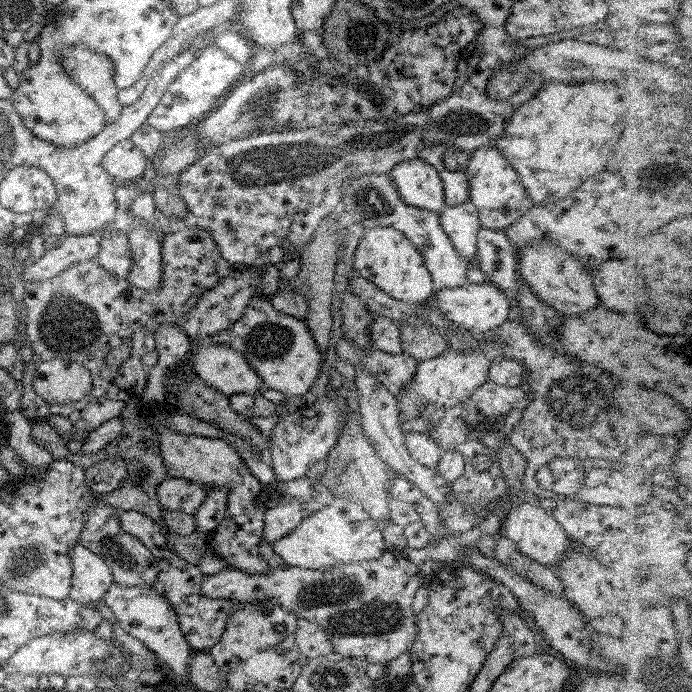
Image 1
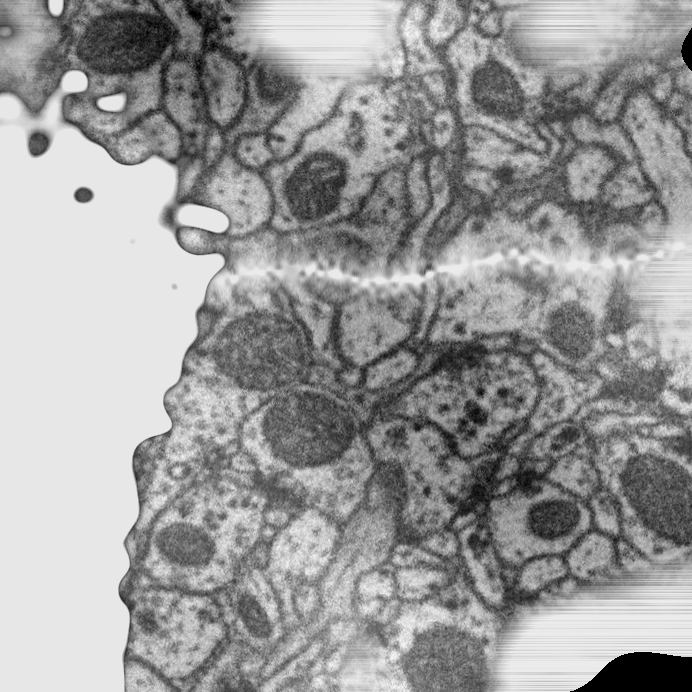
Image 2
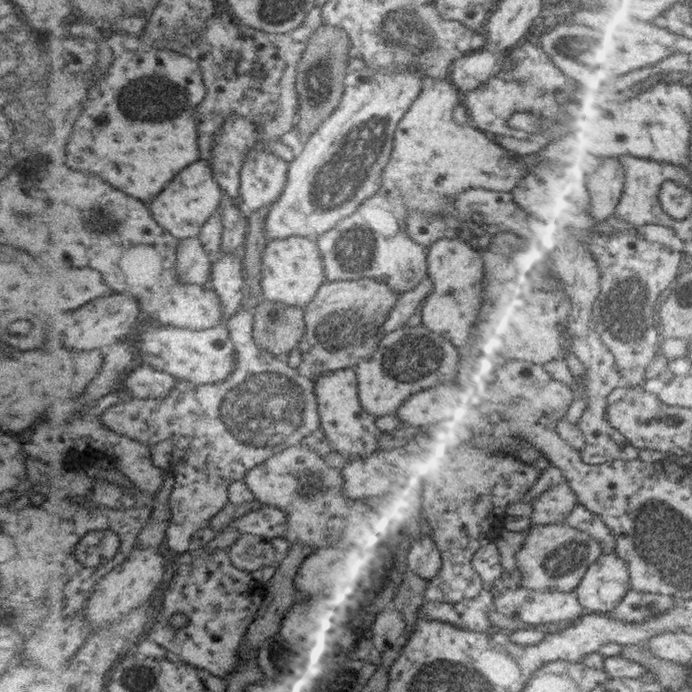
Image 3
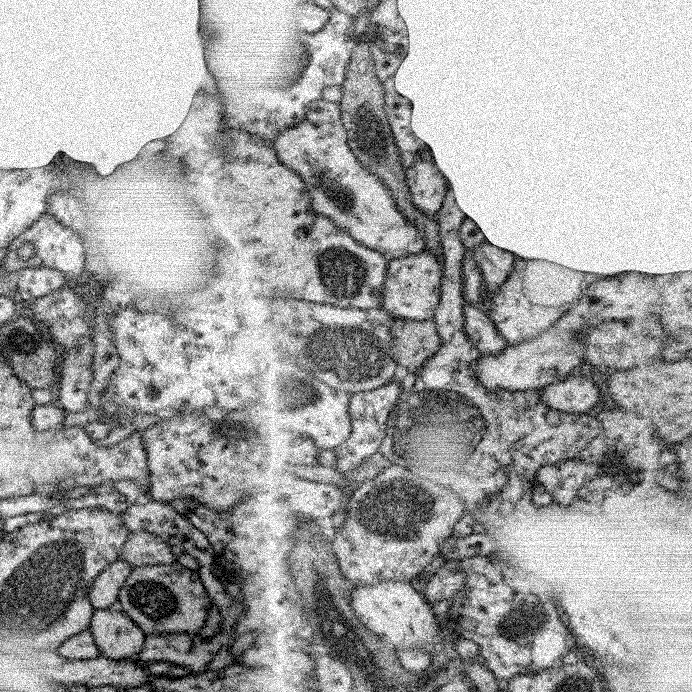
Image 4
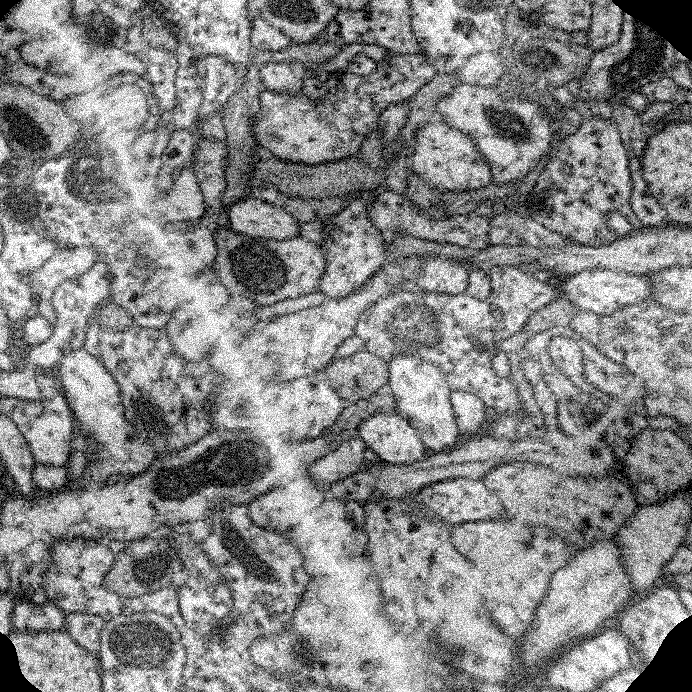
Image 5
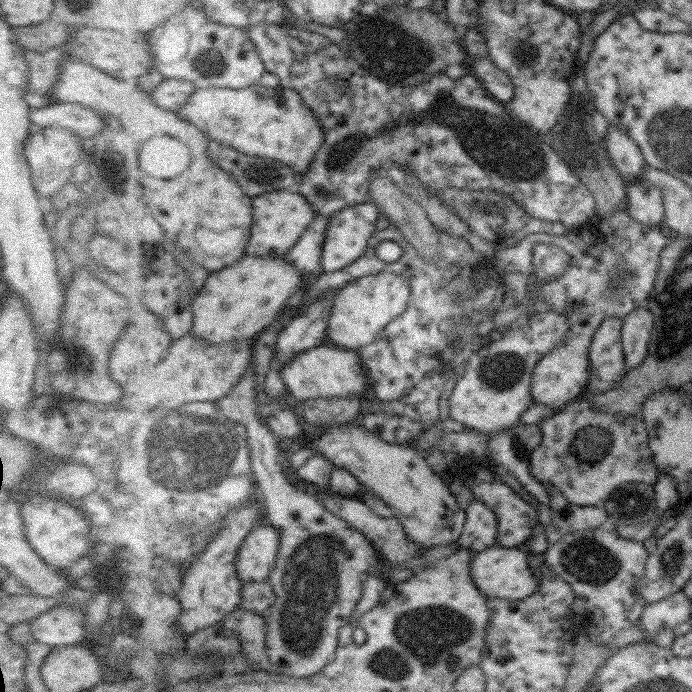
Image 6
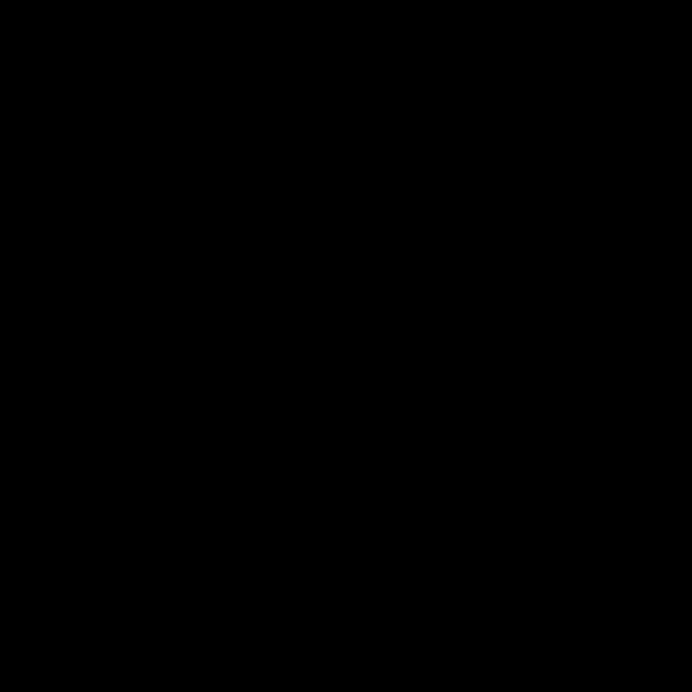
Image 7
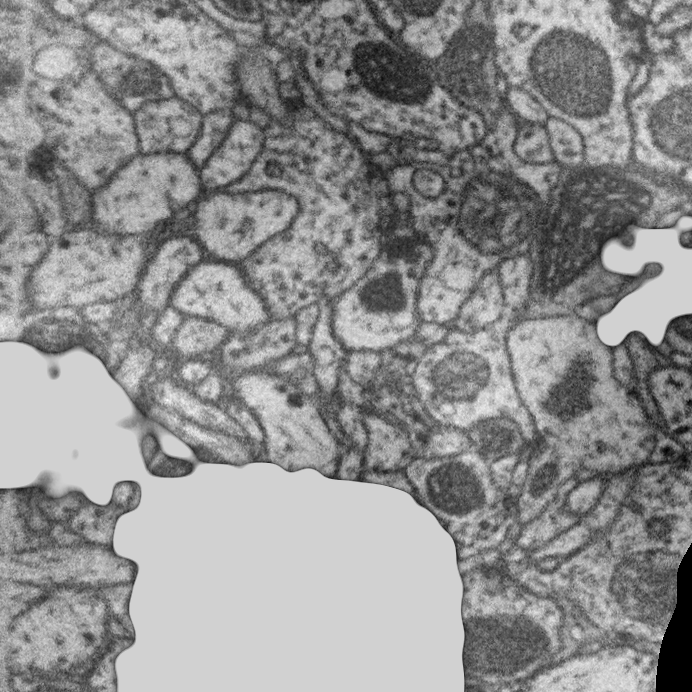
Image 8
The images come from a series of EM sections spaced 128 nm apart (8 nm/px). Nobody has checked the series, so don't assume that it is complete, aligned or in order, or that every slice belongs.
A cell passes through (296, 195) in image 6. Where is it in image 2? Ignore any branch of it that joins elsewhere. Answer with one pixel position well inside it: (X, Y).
(157, 142)

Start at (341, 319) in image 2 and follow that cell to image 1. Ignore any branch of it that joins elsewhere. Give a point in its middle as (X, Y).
(280, 350)

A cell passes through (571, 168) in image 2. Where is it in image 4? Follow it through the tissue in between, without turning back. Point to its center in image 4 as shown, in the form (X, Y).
(54, 246)

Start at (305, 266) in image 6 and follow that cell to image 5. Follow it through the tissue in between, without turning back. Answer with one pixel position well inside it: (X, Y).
(344, 457)

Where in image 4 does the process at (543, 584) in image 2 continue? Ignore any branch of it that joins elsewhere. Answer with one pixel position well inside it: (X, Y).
(187, 652)

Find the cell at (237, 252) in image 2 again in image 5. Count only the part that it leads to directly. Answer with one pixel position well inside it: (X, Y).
(354, 376)

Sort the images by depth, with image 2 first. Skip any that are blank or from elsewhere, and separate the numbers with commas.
2, 4, 3, 5, 1, 6, 8

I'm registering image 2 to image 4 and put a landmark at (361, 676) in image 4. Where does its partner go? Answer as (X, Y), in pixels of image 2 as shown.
(354, 591)

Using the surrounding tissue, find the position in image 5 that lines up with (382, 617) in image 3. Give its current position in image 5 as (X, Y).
(476, 81)

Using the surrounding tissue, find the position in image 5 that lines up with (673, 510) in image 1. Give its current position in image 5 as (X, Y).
(673, 404)

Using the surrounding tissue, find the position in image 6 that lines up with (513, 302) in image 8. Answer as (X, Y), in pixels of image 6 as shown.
(636, 366)

